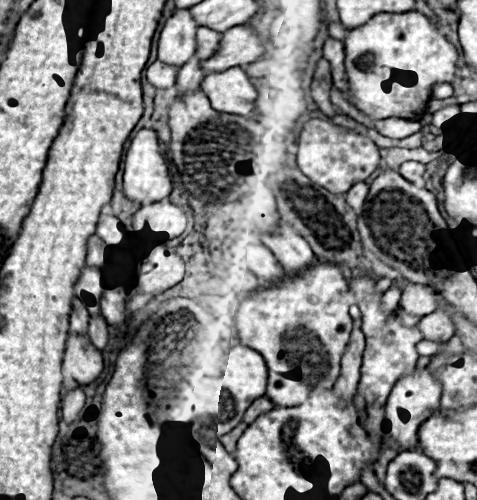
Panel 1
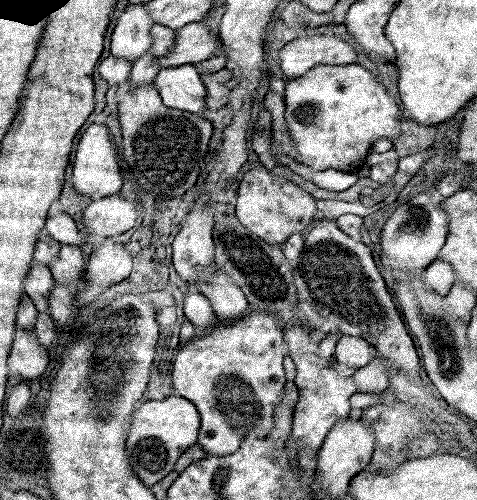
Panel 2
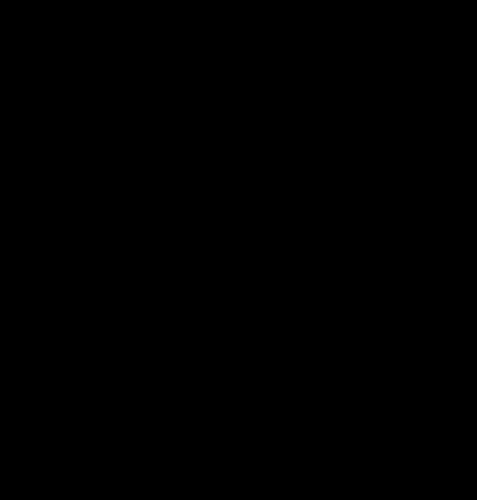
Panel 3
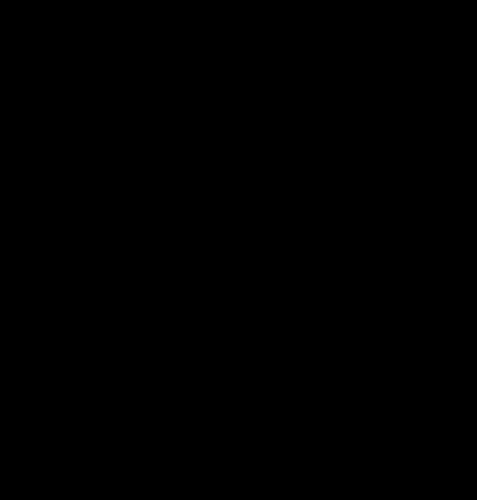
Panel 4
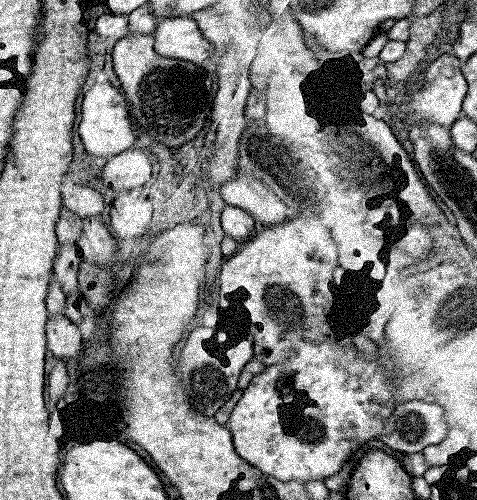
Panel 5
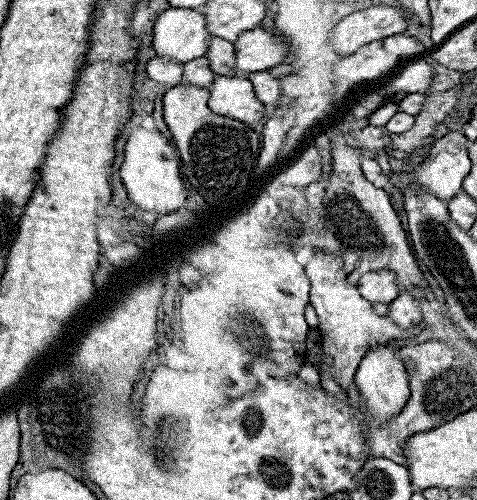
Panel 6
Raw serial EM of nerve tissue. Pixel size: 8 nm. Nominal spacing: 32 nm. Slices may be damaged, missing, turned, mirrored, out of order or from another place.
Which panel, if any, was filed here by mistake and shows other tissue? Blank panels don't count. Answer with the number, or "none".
none

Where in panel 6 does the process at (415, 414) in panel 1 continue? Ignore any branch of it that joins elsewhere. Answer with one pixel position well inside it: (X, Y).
(383, 379)

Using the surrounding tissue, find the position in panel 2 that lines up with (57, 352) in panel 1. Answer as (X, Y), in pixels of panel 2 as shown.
(3, 346)

